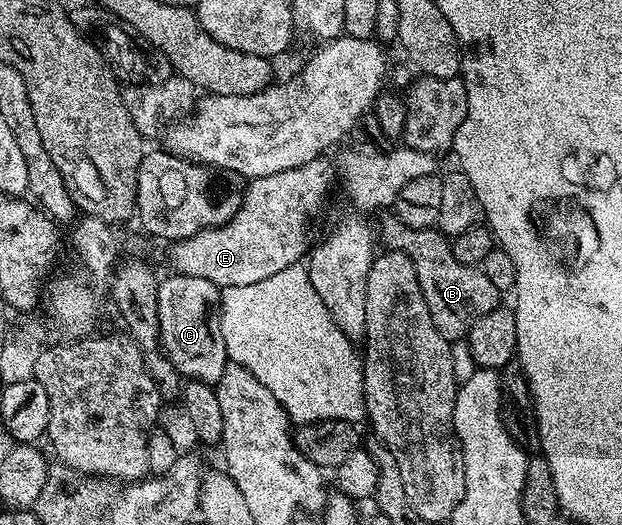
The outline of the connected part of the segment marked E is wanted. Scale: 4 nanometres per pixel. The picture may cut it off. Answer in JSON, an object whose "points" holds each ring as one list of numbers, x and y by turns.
{"points":[[318,157,295,169,287,169,283,173,271,173,271,177,259,177,248,184,245,196,239,199,237,211,220,227,205,227,186,239,176,240,169,251,169,263,179,275,203,277,203,281,211,281,219,288,229,286,252,285,264,281,287,269,293,264,300,264,306,258,309,243,309,227,305,222,312,211,321,207,325,194,329,191,329,182,333,175,329,172,328,158]]}

